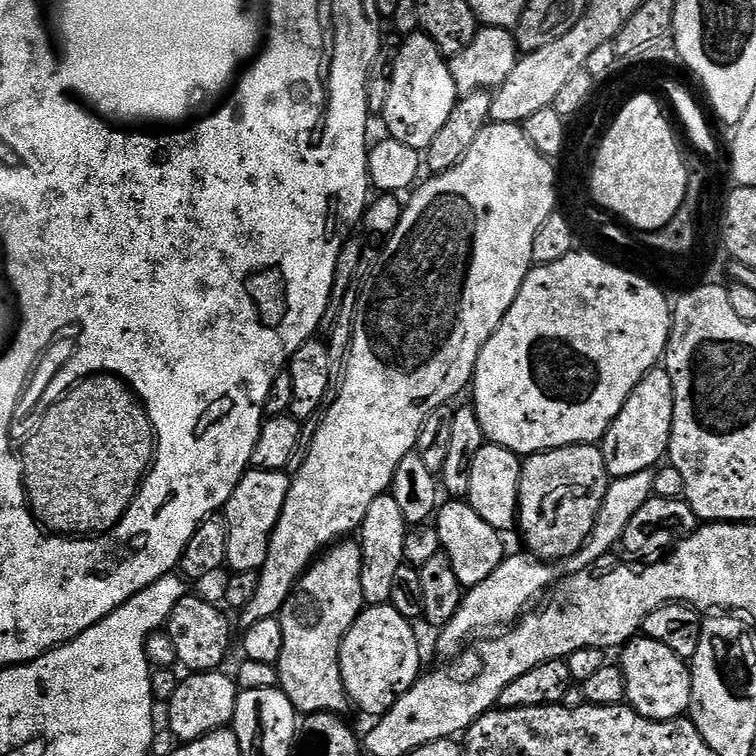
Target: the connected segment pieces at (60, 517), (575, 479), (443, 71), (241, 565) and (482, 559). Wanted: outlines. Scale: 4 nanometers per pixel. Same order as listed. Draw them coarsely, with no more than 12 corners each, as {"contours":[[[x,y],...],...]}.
{"contours":[[[122,390],[62,398],[22,448],[32,504],[112,528],[156,433]],[[596,444],[520,466],[518,532],[567,561],[590,539],[610,477]],[[423,30],[394,52],[387,135],[427,150],[458,93]],[[252,468],[222,509],[226,564],[259,572],[286,506],[287,471]],[[467,499],[434,513],[440,547],[461,589],[486,582],[505,537]]]}

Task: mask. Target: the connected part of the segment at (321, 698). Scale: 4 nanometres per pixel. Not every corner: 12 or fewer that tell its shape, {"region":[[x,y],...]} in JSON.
{"region":[[345,538],[278,613],[278,687],[297,713],[343,713],[340,647],[366,605]]}

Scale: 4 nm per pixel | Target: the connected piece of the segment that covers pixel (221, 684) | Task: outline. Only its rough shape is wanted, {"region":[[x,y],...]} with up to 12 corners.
{"region":[[224,670],[193,672],[166,701],[180,744],[227,729],[241,689]]}

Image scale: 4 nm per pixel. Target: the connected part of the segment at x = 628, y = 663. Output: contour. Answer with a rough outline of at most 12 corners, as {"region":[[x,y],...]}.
{"region":[[633,638],[619,656],[626,700],[679,720],[692,670],[670,646]]}

